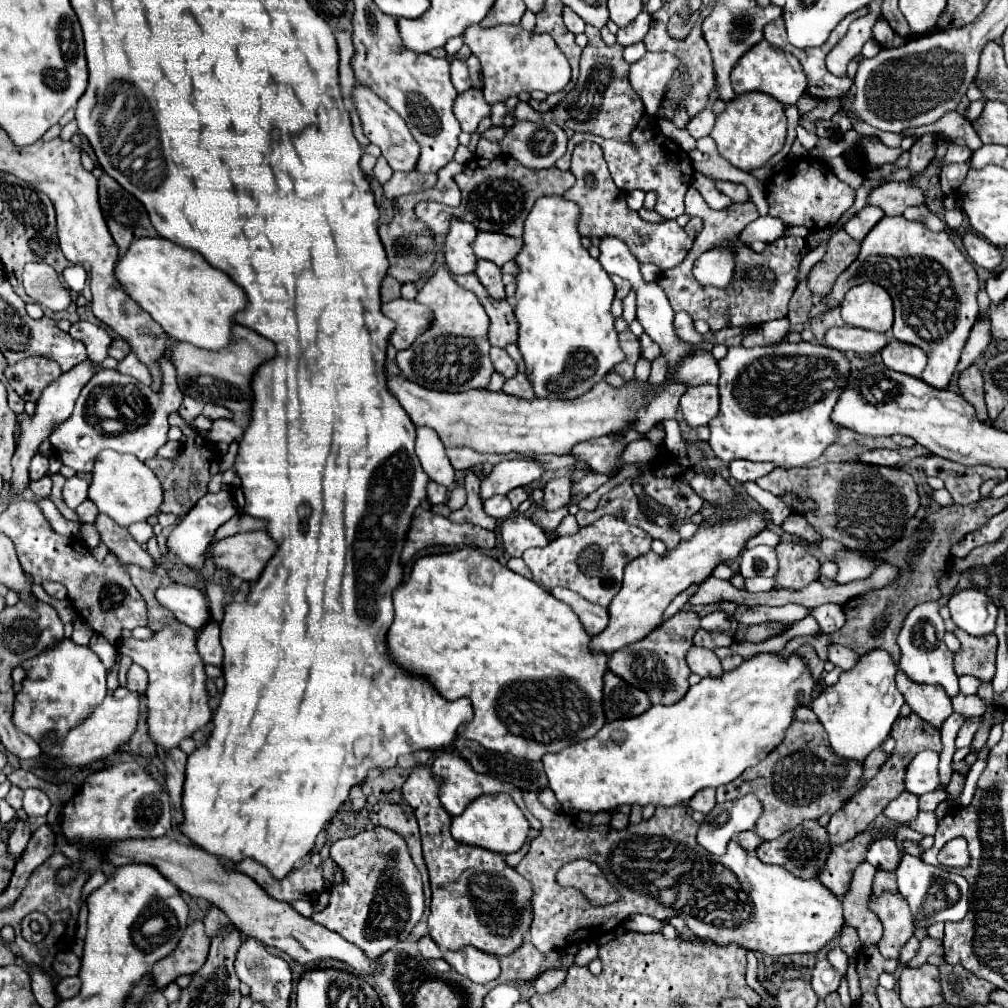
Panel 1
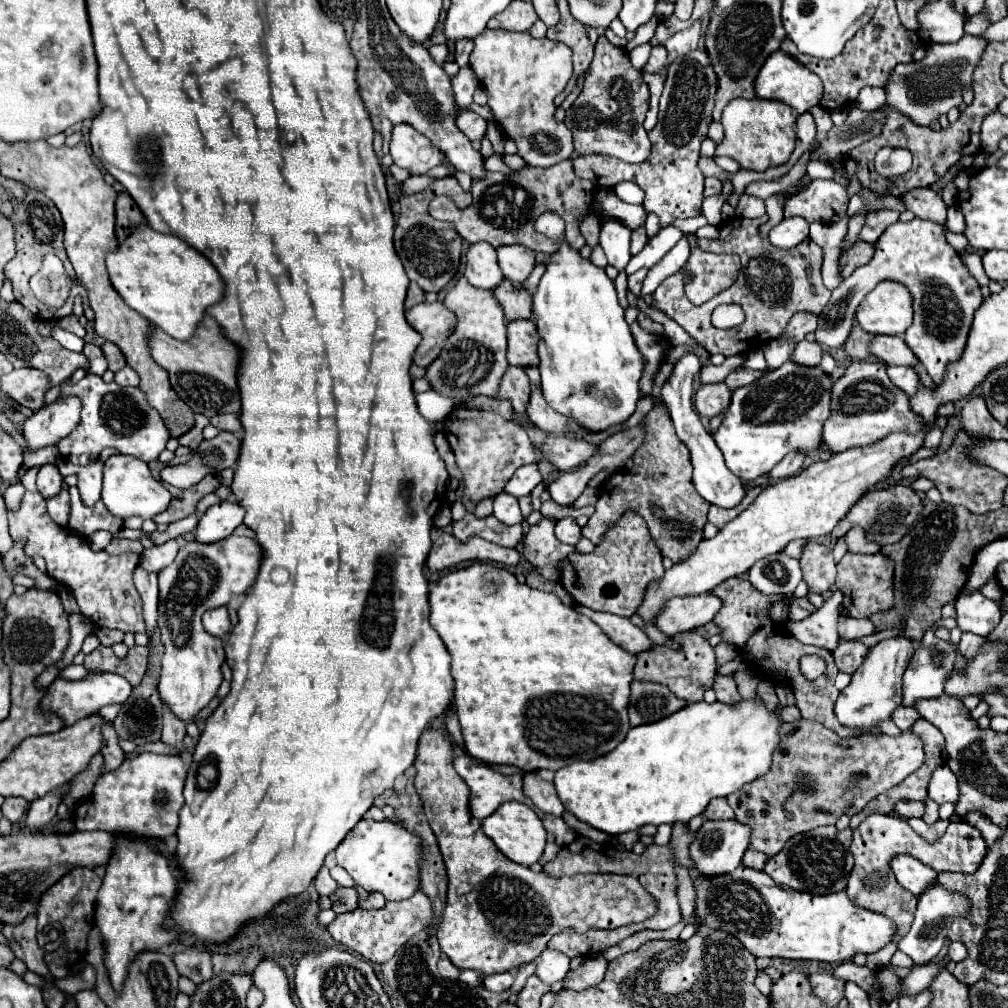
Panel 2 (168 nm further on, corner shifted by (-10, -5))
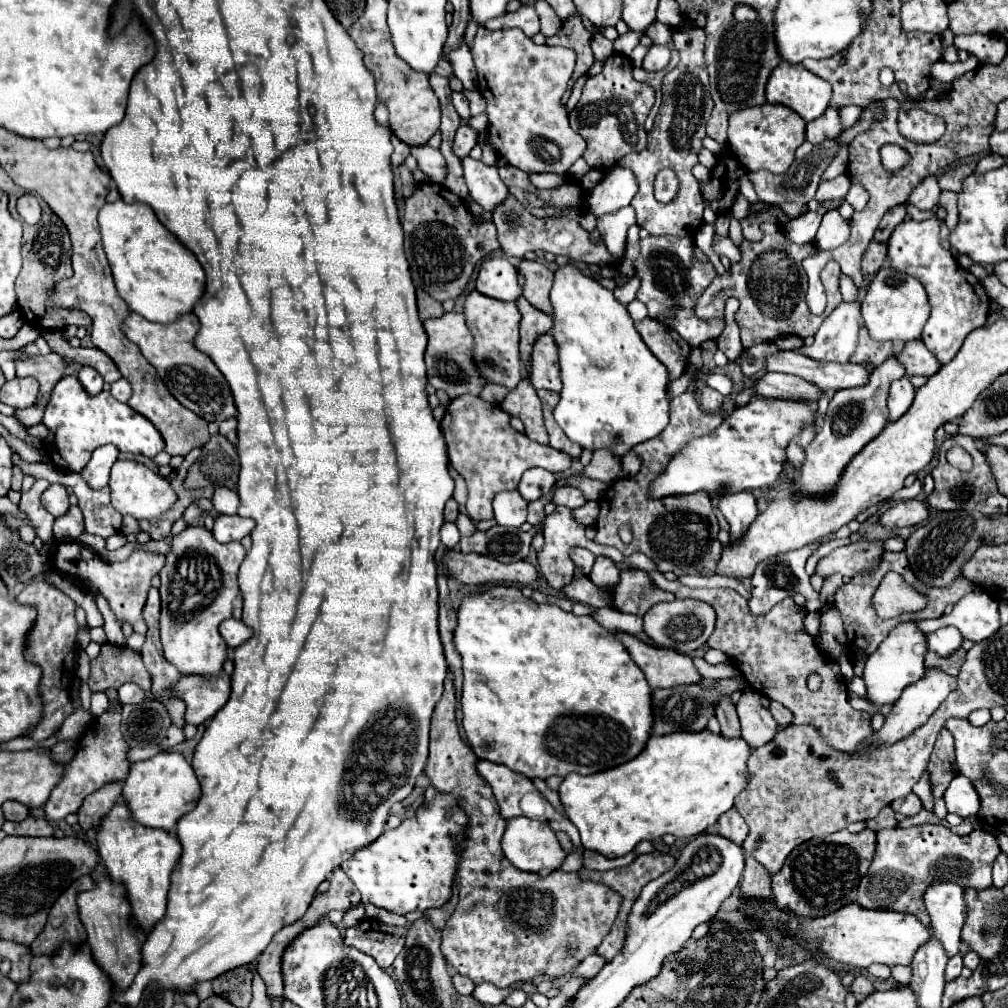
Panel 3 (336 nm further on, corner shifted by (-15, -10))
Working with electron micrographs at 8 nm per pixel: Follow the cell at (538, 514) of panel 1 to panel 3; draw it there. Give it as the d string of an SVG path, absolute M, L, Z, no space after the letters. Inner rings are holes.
M574 545L574 547L570 547L570 559L572 559L578 567L582 567L586 575L590 575L590 569L592 569L592 563L594 563L596 557L594 557L594 553L588 551L586 547Z

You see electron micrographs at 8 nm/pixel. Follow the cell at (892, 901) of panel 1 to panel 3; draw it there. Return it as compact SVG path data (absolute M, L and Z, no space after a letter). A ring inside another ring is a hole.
M942 825L920 827L892 827L876 833L876 853L868 873L858 885L858 903L866 909L888 909L910 913L926 927L930 917L922 903L922 891L932 881L956 881L960 887L986 889L992 885L992 861L1000 853L998 841L984 829L970 835L956 835Z

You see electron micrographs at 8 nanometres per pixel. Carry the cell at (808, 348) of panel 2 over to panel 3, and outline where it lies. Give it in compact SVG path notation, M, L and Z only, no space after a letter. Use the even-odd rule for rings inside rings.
M780 351L776 357L768 357L768 371L790 373L814 383L818 389L838 391L844 387L864 385L868 379L868 371L856 363L832 363L832 361L816 361L804 357L798 351Z

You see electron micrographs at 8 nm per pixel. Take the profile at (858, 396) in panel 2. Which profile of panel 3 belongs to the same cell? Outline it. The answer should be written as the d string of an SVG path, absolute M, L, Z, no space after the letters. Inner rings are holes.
M888 357L880 367L870 371L868 383L852 389L840 389L830 399L824 427L816 433L814 441L806 449L806 461L800 467L800 479L794 481L794 489L806 495L824 495L830 493L836 479L840 477L844 465L874 437L878 437L884 427L888 425L888 389L894 377L902 377L904 367L894 359Z

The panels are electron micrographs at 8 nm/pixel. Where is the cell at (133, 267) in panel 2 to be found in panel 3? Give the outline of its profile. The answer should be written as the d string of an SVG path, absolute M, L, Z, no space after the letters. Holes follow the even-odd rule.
M122 199L106 203L98 215L102 245L114 275L118 295L132 313L154 323L174 323L202 299L206 273L192 251L188 251L144 203L126 203Z

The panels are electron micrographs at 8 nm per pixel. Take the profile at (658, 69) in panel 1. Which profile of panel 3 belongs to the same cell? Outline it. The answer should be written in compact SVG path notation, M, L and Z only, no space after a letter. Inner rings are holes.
M652 45L650 51L648 51L648 55L644 57L642 67L644 67L646 71L662 71L668 63L670 63L670 51L664 49L664 47Z

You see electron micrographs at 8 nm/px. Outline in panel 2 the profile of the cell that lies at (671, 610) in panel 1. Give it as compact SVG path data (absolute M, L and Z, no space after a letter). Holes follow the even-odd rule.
M475 562L469 568L449 572L439 580L439 584L429 594L431 602L431 626L437 630L441 640L445 642L447 652L453 658L453 680L455 680L455 708L461 726L465 750L469 756L479 758L487 764L513 764L523 768L525 772L533 770L559 770L575 760L595 760L599 756L605 756L611 752L619 742L625 740L631 724L629 724L629 692L633 682L633 668L637 662L637 656L625 652L617 644L609 640L609 636L587 616L579 614L571 606L561 604L561 600L555 594L547 594L541 590L533 590L527 584L519 584L517 578L507 572L505 568L499 568L495 564L483 564Z

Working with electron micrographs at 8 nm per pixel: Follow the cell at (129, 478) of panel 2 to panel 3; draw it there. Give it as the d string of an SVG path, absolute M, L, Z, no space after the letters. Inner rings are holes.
M116 461L110 471L110 489L114 509L134 519L156 519L176 503L176 493L170 483L138 461Z

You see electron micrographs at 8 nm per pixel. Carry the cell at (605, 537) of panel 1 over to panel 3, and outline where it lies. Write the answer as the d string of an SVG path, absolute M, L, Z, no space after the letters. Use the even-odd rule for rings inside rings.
M626 569L620 573L618 583L608 591L612 605L620 613L644 615L660 601L674 601L672 593L662 591L642 569Z

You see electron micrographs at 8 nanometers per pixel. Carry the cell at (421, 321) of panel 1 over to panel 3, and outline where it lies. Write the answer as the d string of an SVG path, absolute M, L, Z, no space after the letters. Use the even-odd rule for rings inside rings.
M452 311L444 313L442 317L430 317L424 321L424 329L428 335L426 347L428 383L434 389L446 391L452 399L460 395L478 395L486 381L480 381L480 375L472 365L472 335L464 323L464 315Z

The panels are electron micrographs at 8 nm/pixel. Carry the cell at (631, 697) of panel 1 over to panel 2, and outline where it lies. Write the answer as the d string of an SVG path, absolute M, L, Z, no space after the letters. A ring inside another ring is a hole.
M653 682L631 684L631 706L629 706L631 726L641 726L641 724L663 720L685 706L687 702L679 700L663 684L653 684Z

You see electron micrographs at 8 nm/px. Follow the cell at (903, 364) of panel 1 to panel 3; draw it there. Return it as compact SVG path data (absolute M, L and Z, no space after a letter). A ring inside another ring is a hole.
M904 375L890 385L890 395L888 395L890 421L900 419L908 411L912 401L914 401L914 387L912 387L910 379Z

